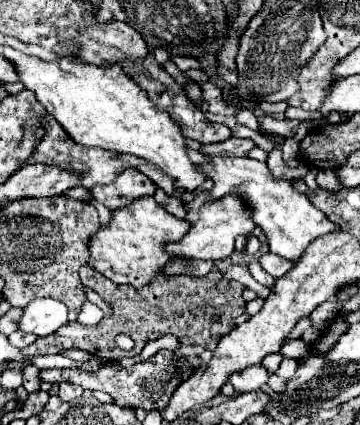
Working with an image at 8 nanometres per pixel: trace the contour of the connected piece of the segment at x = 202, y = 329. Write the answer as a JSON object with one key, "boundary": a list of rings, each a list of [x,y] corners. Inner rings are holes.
{"boundary":[[[84,264],[80,268],[82,284],[96,290],[110,306],[112,316],[100,320],[96,326],[84,326],[78,322],[70,322],[52,336],[38,338],[34,344],[22,348],[24,356],[40,356],[40,354],[60,354],[66,348],[80,348],[96,354],[102,360],[116,360],[122,356],[136,356],[142,346],[146,344],[148,334],[172,334],[180,340],[180,346],[172,352],[176,362],[188,362],[192,370],[206,366],[212,360],[214,348],[218,346],[218,340],[226,336],[236,324],[236,316],[240,316],[246,310],[246,302],[242,298],[244,286],[236,280],[228,282],[226,292],[218,292],[216,284],[218,278],[222,278],[222,272],[214,266],[206,276],[170,276],[170,278],[156,278],[148,288],[142,288],[142,292],[136,292],[130,284],[120,286],[96,272],[90,264]],[[116,334],[128,334],[134,340],[134,348],[130,352],[120,350],[114,344]],[[178,354],[178,356],[176,356]]]}

